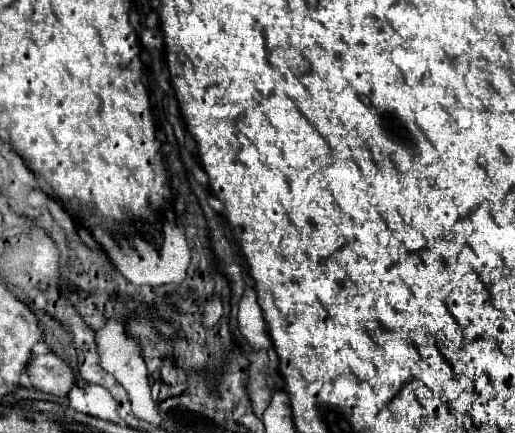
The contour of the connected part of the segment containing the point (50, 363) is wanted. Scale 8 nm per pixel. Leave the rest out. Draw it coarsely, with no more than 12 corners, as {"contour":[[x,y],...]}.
{"contour":[[35,355],[27,375],[35,389],[67,397],[73,369],[57,355]]}

